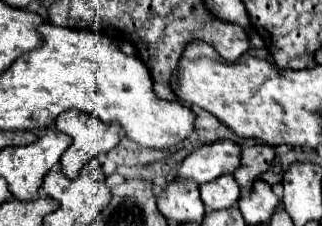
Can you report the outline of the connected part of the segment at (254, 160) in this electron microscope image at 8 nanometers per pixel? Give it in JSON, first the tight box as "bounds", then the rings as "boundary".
{"bounds":[233,145,275,189],"boundary":[[[253,145],[241,149],[241,165],[233,171],[235,181],[241,189],[251,189],[261,173],[267,171],[269,163],[275,157],[275,149],[267,145]]]}

